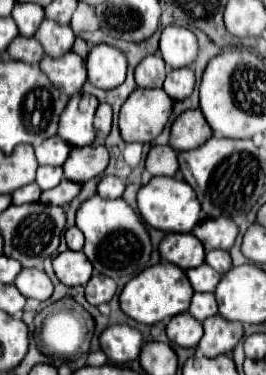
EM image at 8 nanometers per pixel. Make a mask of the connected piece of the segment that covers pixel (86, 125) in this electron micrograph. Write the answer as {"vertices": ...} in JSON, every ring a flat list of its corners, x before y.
{"vertices":[[73,96,59,118,59,136,71,146,89,146,95,140,93,114,97,104,93,96]]}

